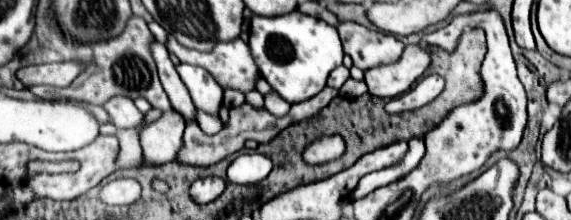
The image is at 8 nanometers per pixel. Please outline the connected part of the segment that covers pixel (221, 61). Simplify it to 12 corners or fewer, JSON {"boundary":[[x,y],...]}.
{"boundary":[[242,39],[212,53],[166,47],[182,61],[204,67],[220,87],[248,93],[260,71]]}

